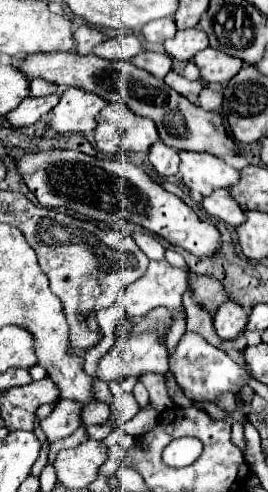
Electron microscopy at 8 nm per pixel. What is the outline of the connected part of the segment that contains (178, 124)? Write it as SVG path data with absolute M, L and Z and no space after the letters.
M58 51L58 53L40 53L40 55L28 55L20 71L26 73L28 79L42 77L50 83L56 83L58 87L78 87L84 91L94 91L106 101L122 101L126 103L136 115L150 117L162 141L176 149L176 151L202 151L216 157L224 155L238 155L240 147L238 143L226 133L222 115L214 111L204 111L202 107L190 103L186 97L178 95L174 89L170 89L162 79L156 79L154 75L146 73L144 69L134 67L132 63L122 61L108 61L100 59L96 55L78 55L76 51Z

